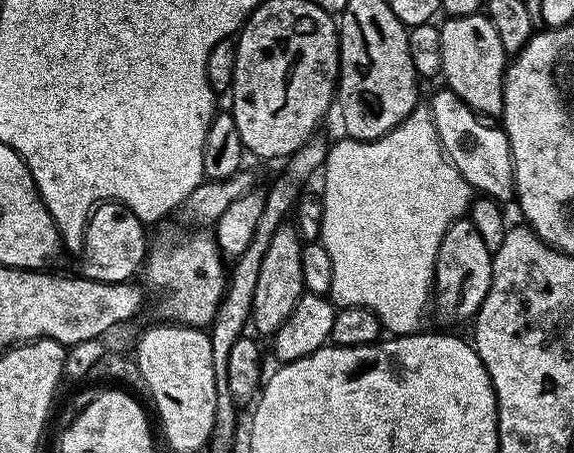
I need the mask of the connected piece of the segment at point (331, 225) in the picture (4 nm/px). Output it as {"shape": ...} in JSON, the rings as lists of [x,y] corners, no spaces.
{"shape":[[[418,105],[406,118],[393,130],[388,130],[381,138],[372,138],[370,142],[360,142],[348,136],[341,136],[341,139],[330,145],[329,154],[326,156],[323,167],[325,174],[325,191],[319,194],[322,204],[322,228],[320,239],[323,248],[327,248],[327,256],[331,256],[331,288],[328,297],[334,306],[358,306],[367,308],[379,316],[382,327],[390,335],[400,336],[403,334],[415,334],[422,329],[421,317],[425,314],[425,305],[430,305],[431,291],[433,288],[433,270],[437,267],[439,256],[439,244],[443,244],[443,236],[447,228],[456,222],[458,218],[466,217],[467,211],[473,204],[475,191],[472,186],[459,176],[459,172],[452,166],[445,156],[445,150],[439,144],[439,136],[435,132],[435,120],[431,116],[428,105]]]}

